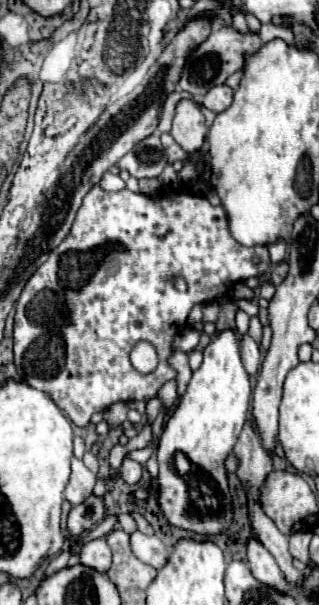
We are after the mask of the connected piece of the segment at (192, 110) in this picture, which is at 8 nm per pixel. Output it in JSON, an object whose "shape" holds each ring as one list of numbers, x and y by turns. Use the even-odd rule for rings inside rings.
{"shape":[[182,99,176,105,176,115,174,115,170,133,176,139,176,143,188,153,194,153,202,147,208,135,208,127,198,101]]}

